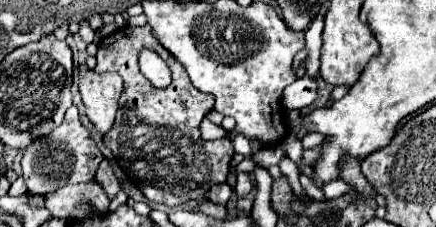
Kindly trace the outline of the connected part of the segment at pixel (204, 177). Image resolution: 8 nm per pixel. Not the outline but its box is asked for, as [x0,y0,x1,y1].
[98,24,234,206]

